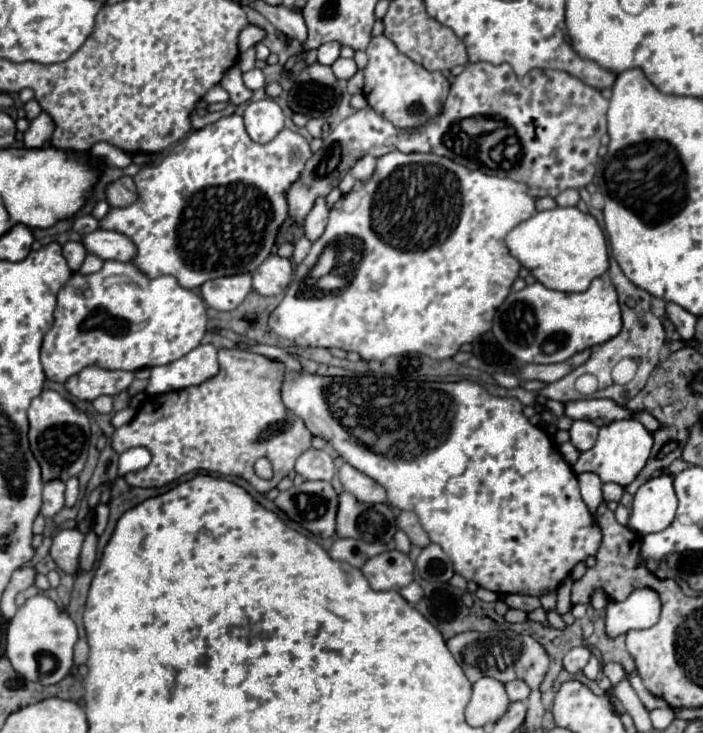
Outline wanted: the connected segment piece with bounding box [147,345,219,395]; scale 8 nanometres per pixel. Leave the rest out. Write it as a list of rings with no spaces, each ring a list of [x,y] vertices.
[[[199,345],[185,357],[151,369],[147,395],[161,395],[191,385],[199,385],[219,371],[217,349],[213,345]]]

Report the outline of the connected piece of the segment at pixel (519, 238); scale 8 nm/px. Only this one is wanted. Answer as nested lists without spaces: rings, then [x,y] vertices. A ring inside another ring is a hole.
[[[555,207],[537,213],[507,235],[507,247],[539,283],[557,291],[589,289],[591,281],[609,269],[609,251],[603,229],[591,213],[583,213],[577,207]]]

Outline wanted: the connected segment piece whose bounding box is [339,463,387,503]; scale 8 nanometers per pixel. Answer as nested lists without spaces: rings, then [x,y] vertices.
[[[347,463],[339,469],[339,479],[341,479],[343,489],[355,495],[363,503],[385,503],[387,501],[385,489],[377,481],[373,481],[371,477],[367,477],[365,473],[357,471],[355,467]]]

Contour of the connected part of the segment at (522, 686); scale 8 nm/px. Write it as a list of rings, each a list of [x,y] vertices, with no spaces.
[[[521,679],[509,681],[509,683],[505,685],[505,689],[507,689],[507,695],[509,695],[511,701],[525,701],[525,699],[529,697],[529,693],[531,693],[529,685],[527,685],[525,681],[521,681]]]

